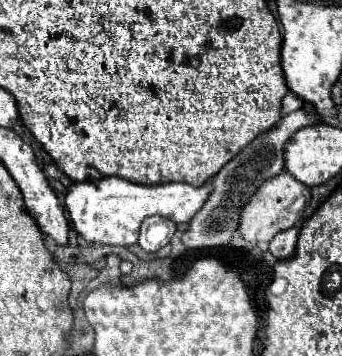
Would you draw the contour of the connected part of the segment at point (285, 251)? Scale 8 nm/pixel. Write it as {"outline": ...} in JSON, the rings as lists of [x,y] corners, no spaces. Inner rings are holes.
{"outline":[[[293,227],[293,229],[287,229],[287,231],[281,231],[271,243],[269,243],[269,251],[273,257],[277,259],[287,259],[293,255],[295,251],[295,245],[297,245],[297,237],[299,237],[299,229]]]}

